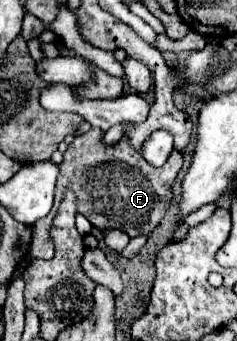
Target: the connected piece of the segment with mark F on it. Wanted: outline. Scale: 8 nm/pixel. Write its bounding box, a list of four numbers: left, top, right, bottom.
[28,128,184,260]

